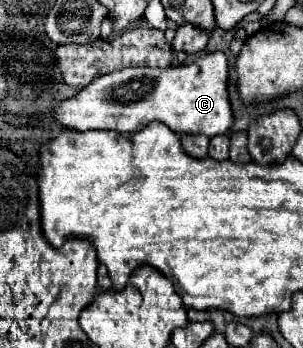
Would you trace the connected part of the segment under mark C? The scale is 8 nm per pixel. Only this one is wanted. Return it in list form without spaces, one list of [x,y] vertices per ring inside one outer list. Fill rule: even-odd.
[[[215,51],[189,65],[167,69],[119,69],[95,79],[71,99],[57,103],[53,119],[75,131],[113,129],[119,133],[137,133],[151,121],[161,121],[177,135],[225,135],[233,125],[227,93],[227,57]]]

